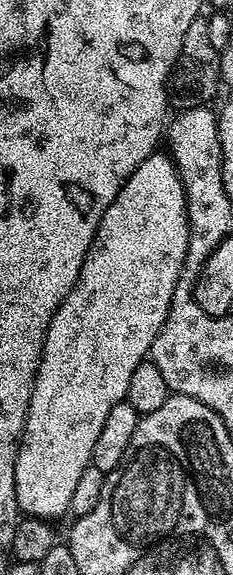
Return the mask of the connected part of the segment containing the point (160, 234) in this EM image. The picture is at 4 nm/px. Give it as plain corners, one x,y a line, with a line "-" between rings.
155,151
151,157
144,159
144,163
140,163
140,167
136,167
136,171
132,171
132,175
126,180
124,187
108,207
108,211
104,211
94,236
94,242
90,244
90,250
82,264
80,275
48,327
48,335
42,348
42,358
38,364
38,374
34,380
34,390
28,407
26,426
22,432
22,439
18,447
18,458
16,459
16,499
19,510
27,518
38,518
41,521
54,523
57,517
67,516
70,513
70,504
76,482
90,466
92,447
96,447
96,439
104,427
104,419
108,419
108,411
112,411
112,407
116,407
116,403
125,401
128,382
132,380
132,371
136,371
136,367
140,367
140,363
147,360
152,343
168,315
174,288
178,282
178,277
182,274
182,264
186,262
189,238
190,224
186,214
186,192
182,186
178,169
174,166
173,157
165,152

